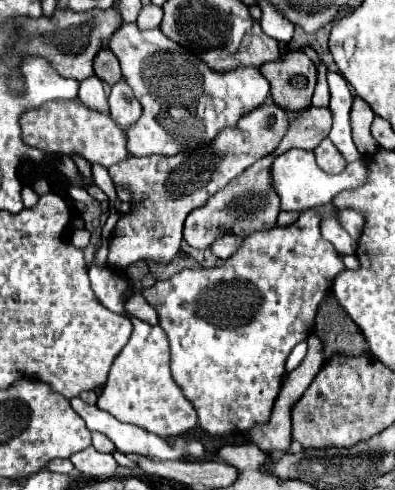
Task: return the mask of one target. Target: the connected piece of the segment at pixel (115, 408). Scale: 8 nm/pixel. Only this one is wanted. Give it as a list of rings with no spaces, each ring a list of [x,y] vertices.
[[[131,318],[131,322],[131,340],[113,360],[97,406],[115,416],[119,422],[135,424],[161,438],[179,436],[197,424],[197,412],[193,404],[183,396],[183,390],[175,384],[175,378],[171,376],[169,340],[159,326],[151,326],[139,318]]]

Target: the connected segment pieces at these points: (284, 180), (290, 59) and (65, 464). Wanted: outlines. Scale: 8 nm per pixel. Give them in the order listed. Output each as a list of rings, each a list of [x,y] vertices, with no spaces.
[[[287,150],[285,154],[277,156],[271,164],[271,186],[281,198],[281,210],[307,210],[307,208],[319,208],[331,202],[331,198],[349,188],[357,188],[365,182],[367,168],[363,160],[347,164],[347,168],[341,174],[325,174],[315,162],[315,156],[311,150]]]
[[[289,50],[285,56],[263,64],[261,74],[271,84],[271,98],[281,110],[301,112],[311,106],[317,72],[313,60],[301,50]]]
[[[53,460],[47,464],[49,472],[57,472],[57,474],[71,474],[73,472],[73,464],[71,460]]]

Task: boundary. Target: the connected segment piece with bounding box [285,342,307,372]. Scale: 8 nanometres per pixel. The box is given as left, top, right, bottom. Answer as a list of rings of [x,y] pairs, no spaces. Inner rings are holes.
[[[301,342],[301,344],[297,344],[297,346],[293,348],[293,352],[289,354],[289,358],[287,358],[287,364],[285,364],[287,372],[295,370],[295,368],[301,364],[301,360],[305,358],[305,354],[307,354],[307,342]]]

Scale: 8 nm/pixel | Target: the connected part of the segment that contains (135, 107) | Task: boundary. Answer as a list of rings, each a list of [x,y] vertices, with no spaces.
[[[123,80],[111,86],[109,108],[111,108],[111,118],[121,128],[127,128],[141,116],[141,104],[137,102],[137,98],[133,98],[129,84],[125,84]]]

